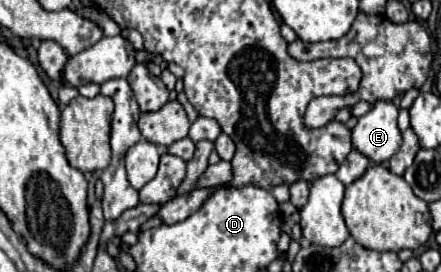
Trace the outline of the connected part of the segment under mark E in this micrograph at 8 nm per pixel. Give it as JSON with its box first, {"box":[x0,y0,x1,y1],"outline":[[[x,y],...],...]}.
{"box":[353,102,401,164],"outline":[[[375,102],[373,110],[361,116],[353,128],[353,146],[375,164],[387,162],[401,148],[397,112],[393,102]]]}

